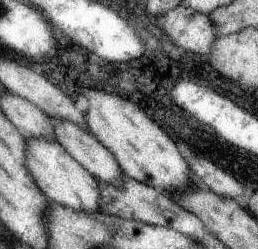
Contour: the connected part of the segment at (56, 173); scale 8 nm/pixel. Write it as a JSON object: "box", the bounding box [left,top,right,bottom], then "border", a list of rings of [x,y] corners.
{"box":[26,137,103,213],"border":[[[31,137],[27,139],[26,162],[29,174],[33,176],[42,193],[53,203],[76,211],[94,213],[103,206],[103,194],[99,190],[98,179],[73,158],[62,144],[55,139]]]}

